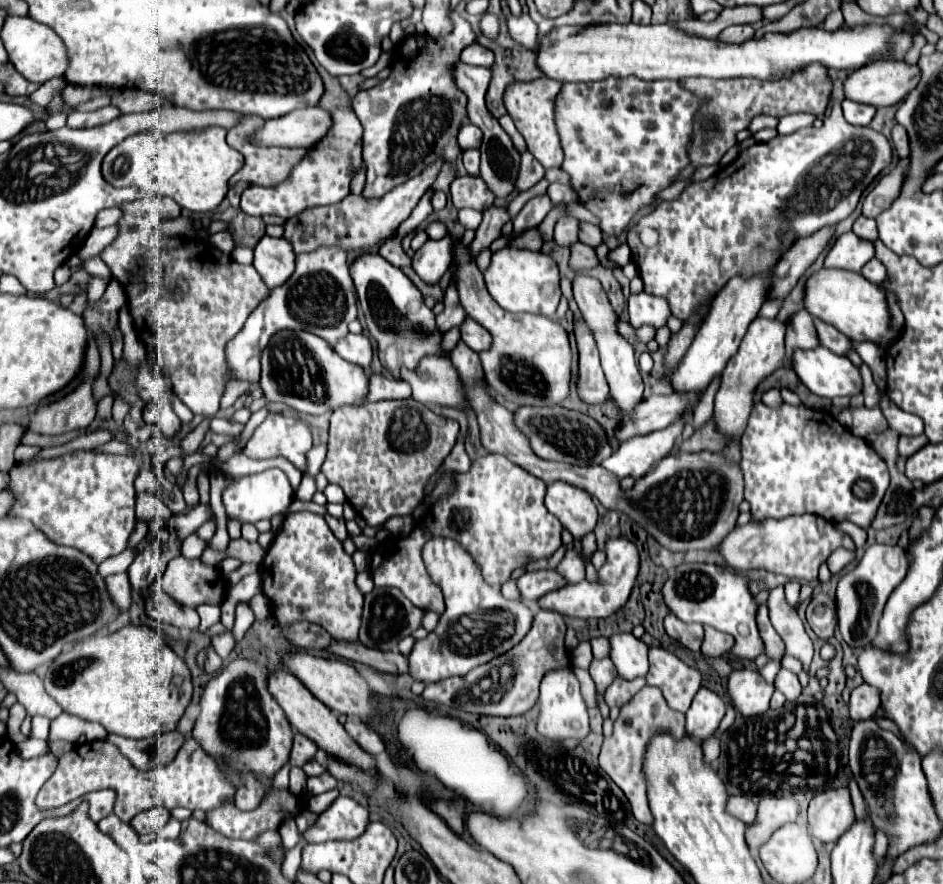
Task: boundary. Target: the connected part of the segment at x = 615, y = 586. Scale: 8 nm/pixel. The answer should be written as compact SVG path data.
M609 538L605 554L607 554L607 562L599 570L599 580L601 580L599 584L591 584L587 580L579 584L567 584L565 588L559 588L539 598L539 608L547 608L559 614L569 614L579 618L607 618L615 610L619 610L627 602L631 588L635 584L639 572L639 552L633 546L633 542L629 542L627 538Z

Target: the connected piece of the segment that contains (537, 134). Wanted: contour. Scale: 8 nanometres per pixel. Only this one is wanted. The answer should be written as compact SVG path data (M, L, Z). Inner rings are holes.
M537 78L533 82L511 82L503 94L505 108L513 118L517 130L527 142L527 150L541 162L543 168L559 168L563 162L563 150L555 126L555 98L561 92L559 82L549 78Z

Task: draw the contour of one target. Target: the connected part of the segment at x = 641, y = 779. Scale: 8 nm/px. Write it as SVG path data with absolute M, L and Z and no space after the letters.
M645 686L635 698L621 708L619 718L615 720L615 730L611 738L605 738L601 754L599 754L599 766L601 770L625 792L633 816L647 826L653 826L653 814L649 810L649 800L647 800L647 778L643 772L643 758L649 746L649 740L657 732L669 732L673 738L683 738L685 734L685 714L675 712L663 702L663 696L657 688Z

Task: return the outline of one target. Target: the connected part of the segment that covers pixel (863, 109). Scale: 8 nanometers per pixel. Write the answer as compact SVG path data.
M845 98L841 106L843 106L845 120L853 126L869 126L869 122L875 116L875 106L869 106L869 104L859 104Z

